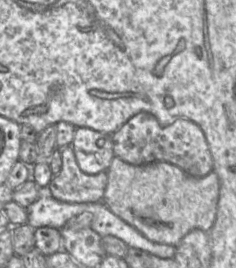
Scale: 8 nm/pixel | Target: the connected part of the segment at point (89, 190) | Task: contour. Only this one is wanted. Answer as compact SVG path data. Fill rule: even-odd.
M72 146L61 151L62 167L48 185L48 194L68 203L101 202L108 182L107 171L84 173L78 166Z

